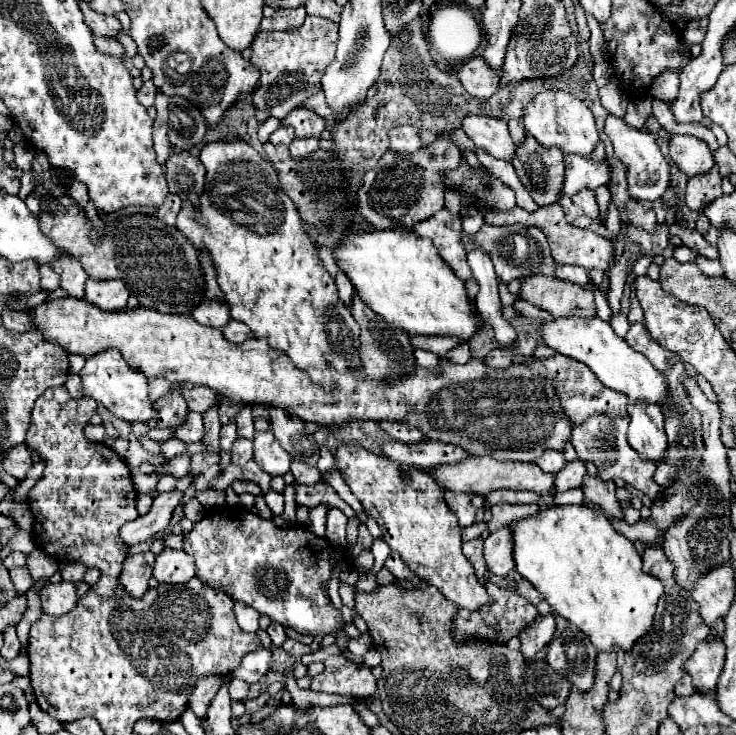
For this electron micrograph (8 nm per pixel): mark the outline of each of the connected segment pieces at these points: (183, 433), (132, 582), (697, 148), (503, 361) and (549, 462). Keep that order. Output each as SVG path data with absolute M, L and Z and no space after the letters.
M190 411L184 424L174 434L185 443L195 443L203 436L203 418L200 413Z
M144 552L144 554L134 554L124 560L122 574L118 578L118 584L134 598L142 598L144 592L148 590L148 580L152 576L154 568L154 554Z
M678 136L670 138L670 158L686 174L696 176L704 174L714 166L714 158L704 140L696 136Z
M494 348L494 350L484 358L484 362L490 364L490 366L494 366L494 368L508 368L508 366L514 362L514 358L516 358L514 350L516 350L516 348Z
M546 450L544 456L540 460L536 460L536 464L544 470L544 472L552 472L552 474L558 474L564 464L566 464L566 458L560 450Z

